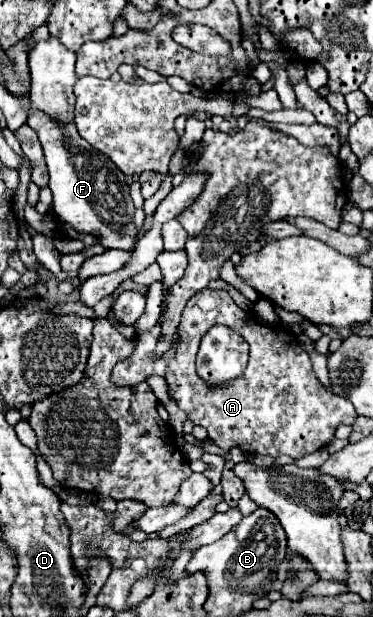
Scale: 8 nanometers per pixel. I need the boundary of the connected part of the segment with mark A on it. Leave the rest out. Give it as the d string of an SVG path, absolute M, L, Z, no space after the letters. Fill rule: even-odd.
M203 289L203 291L195 293L183 309L179 333L181 333L181 343L179 343L177 355L175 355L175 359L171 359L171 363L167 367L169 395L175 399L175 403L183 411L187 411L187 417L195 425L201 425L207 429L209 439L215 445L219 445L221 449L239 447L247 455L255 455L255 453L271 455L271 457L291 455L293 459L297 459L297 457L303 457L307 453L327 447L331 443L331 439L335 437L335 429L339 425L353 425L357 413L355 413L351 401L327 391L327 387L323 387L319 383L319 379L313 371L311 359L309 359L307 351L299 345L295 335L289 333L285 327L263 325L263 321L259 321L251 311L245 311L239 305L235 305L235 301L229 297L227 291ZM213 325L227 325L227 327L235 329L251 347L249 365L243 371L243 375L221 387L207 387L195 371L195 353L199 349L199 341Z

